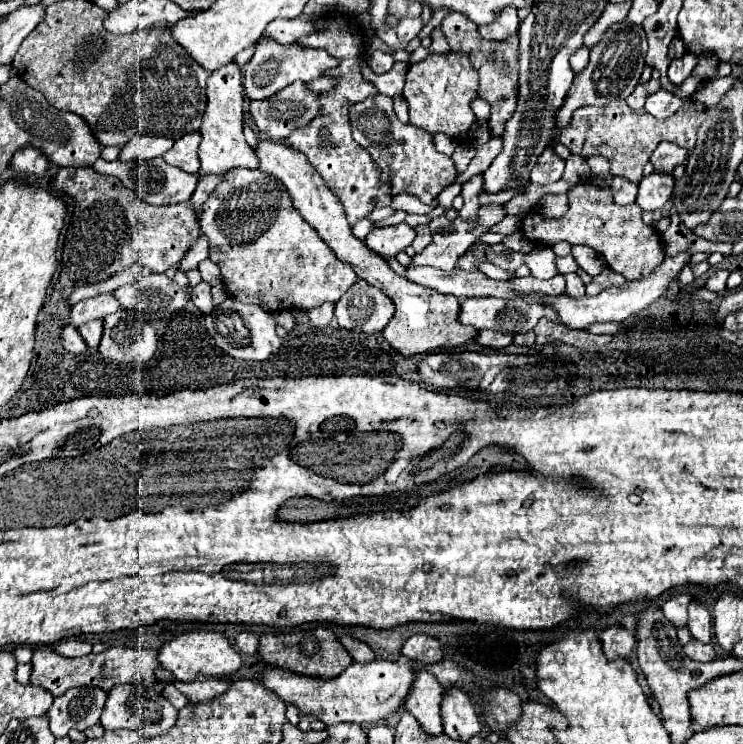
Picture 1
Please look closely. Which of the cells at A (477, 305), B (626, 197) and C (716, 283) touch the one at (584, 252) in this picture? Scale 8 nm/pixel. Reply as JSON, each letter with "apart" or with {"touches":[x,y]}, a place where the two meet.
{"A":"apart","B":"apart","C":"apart"}

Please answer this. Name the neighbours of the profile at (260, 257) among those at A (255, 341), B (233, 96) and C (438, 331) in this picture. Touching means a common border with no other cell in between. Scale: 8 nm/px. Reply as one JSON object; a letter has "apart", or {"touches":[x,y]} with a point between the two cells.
{"A":{"touches":[252,303]},"B":{"touches":[235,168]},"C":{"touches":[308,223]}}

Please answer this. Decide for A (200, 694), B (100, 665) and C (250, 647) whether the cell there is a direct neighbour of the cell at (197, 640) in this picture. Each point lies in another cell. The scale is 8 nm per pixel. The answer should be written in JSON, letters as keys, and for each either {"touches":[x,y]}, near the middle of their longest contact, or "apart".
{"A":{"touches":[198,676]},"B":{"touches":[156,656]},"C":{"touches":[236,647]}}

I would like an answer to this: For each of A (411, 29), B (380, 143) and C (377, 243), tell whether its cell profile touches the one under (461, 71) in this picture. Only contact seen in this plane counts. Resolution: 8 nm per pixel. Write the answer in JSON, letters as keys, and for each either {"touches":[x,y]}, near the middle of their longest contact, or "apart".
{"A":"apart","B":{"touches":[420,128]},"C":"apart"}

